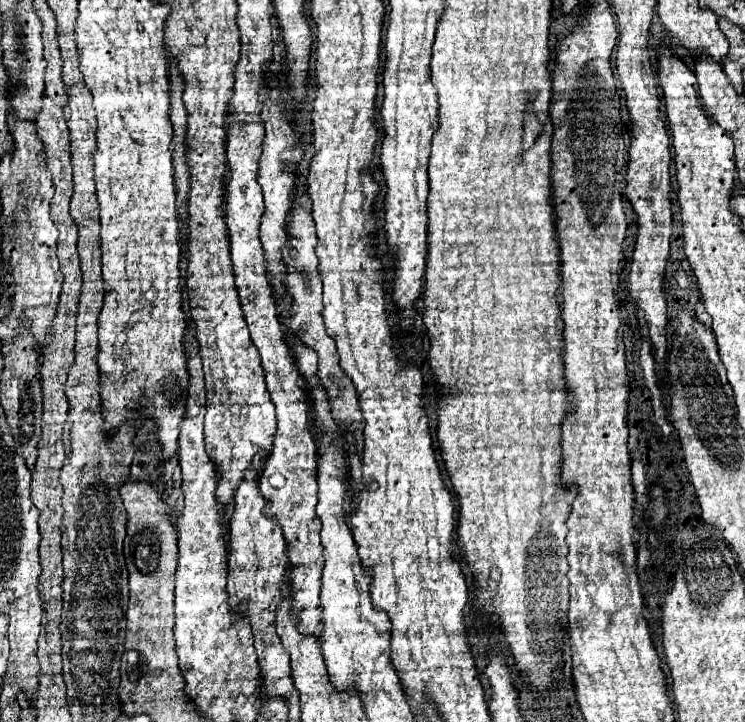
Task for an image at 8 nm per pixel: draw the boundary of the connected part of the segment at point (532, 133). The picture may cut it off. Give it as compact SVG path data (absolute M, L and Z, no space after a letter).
M527 116L525 118L525 148L529 148L533 144L533 140L537 138L537 134L541 132L541 124L535 116Z

